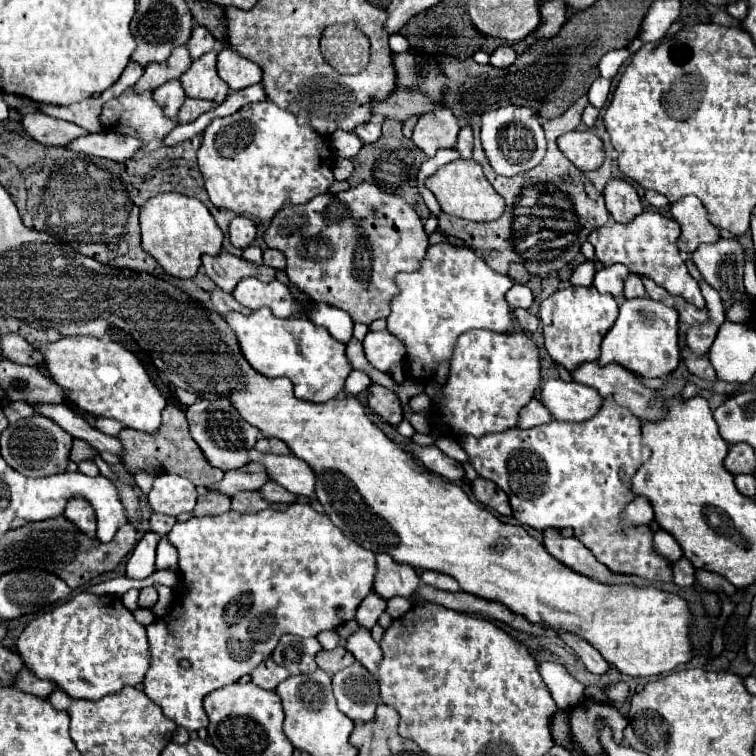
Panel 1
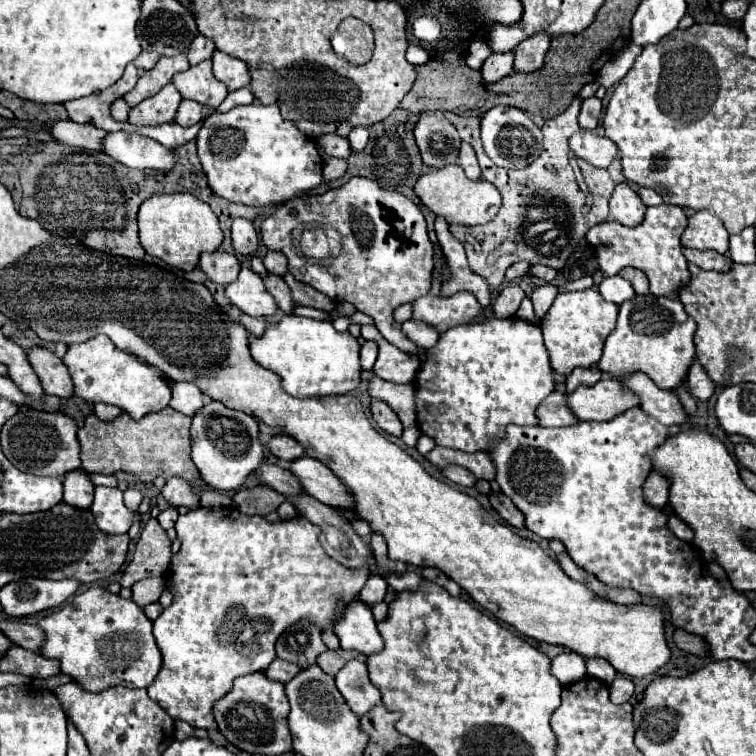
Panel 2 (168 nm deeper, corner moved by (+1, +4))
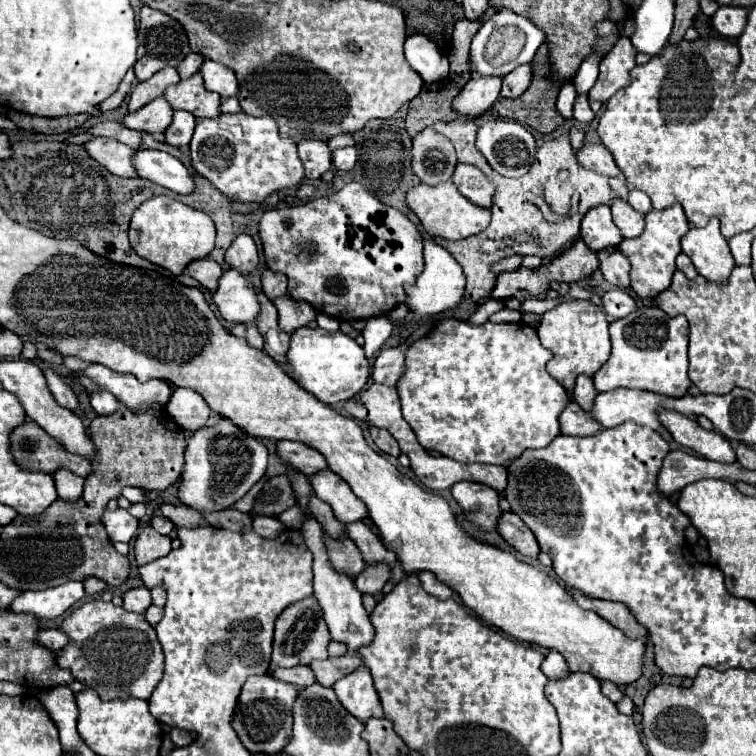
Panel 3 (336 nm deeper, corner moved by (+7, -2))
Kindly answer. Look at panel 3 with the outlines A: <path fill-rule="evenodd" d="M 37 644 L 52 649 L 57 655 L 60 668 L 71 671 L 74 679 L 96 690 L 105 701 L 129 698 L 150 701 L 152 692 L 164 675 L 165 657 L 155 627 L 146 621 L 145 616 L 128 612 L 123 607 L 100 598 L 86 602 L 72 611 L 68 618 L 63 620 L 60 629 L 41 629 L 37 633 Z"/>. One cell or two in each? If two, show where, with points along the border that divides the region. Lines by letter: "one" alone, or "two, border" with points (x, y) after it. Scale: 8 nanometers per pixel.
A: two, border (60, 629), (68, 636), (68, 642), (56, 654)

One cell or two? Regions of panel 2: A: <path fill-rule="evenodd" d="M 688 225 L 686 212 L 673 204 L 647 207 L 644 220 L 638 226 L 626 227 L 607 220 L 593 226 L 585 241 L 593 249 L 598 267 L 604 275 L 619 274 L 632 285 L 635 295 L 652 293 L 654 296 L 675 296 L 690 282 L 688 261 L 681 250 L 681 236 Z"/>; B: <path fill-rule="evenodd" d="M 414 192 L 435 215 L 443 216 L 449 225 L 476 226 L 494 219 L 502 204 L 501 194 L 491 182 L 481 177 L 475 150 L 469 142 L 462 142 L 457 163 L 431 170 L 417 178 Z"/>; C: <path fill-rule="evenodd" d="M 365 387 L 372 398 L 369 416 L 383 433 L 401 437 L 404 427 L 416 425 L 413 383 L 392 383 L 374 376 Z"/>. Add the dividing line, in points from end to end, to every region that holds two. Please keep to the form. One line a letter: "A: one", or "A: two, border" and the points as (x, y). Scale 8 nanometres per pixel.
A: two, border (619, 273), (626, 266), (637, 267), (647, 277), (649, 292)
B: two, border (456, 163), (463, 169), (468, 178), (477, 180), (481, 177)
C: two, border (372, 398), (382, 399), (404, 426)

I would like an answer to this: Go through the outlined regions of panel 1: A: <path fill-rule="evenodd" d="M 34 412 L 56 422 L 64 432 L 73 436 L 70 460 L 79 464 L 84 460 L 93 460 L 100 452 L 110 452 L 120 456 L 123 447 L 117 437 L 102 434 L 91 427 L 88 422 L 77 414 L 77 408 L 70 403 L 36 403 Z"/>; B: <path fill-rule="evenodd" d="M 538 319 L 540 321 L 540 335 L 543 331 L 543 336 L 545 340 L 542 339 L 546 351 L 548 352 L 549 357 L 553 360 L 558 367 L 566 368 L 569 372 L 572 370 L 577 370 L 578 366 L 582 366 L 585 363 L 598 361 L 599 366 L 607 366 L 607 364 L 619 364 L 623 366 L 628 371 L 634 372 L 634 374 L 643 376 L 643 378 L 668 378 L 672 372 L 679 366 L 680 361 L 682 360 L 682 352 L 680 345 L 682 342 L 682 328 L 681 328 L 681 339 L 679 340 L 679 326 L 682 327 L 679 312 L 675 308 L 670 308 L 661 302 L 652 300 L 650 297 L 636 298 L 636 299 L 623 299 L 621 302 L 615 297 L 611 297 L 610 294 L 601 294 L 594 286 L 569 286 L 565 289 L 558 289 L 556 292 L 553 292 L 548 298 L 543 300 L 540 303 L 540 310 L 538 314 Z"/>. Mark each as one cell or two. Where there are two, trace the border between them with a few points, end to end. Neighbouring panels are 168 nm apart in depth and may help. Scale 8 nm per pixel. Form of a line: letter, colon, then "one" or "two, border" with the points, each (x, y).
A: two, border (74, 439), (80, 438), (87, 441), (99, 453)
B: two, border (620, 302), (616, 319), (601, 340), (598, 360)

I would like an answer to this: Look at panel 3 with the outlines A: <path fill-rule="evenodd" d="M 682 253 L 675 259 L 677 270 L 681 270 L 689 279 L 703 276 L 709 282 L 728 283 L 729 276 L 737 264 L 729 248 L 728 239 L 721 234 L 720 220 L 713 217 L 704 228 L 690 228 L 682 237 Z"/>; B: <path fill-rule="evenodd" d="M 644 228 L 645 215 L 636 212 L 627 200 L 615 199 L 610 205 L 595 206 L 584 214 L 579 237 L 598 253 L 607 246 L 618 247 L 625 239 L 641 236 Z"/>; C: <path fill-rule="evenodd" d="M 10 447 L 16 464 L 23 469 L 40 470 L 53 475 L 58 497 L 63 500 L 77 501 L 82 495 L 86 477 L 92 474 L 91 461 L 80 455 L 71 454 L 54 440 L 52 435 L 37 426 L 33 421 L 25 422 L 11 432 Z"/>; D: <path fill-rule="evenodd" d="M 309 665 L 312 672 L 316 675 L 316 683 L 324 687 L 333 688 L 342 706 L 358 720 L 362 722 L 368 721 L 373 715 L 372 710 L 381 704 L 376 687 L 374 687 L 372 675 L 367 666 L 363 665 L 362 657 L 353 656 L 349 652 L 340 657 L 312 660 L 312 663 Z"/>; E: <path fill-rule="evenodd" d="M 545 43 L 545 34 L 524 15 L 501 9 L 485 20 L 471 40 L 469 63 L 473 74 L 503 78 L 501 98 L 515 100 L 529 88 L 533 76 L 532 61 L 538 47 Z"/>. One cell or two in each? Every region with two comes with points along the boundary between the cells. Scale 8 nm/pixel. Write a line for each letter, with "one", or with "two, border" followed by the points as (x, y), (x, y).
A: two, border (682, 253), (691, 260), (699, 274)
B: two, border (610, 205), (613, 223), (625, 238)
C: two, border (53, 474), (58, 468), (62, 467), (70, 469), (85, 478)
D: two, border (363, 666), (347, 673), (330, 686)
E: two, border (531, 63), (527, 62), (517, 65), (503, 78)

